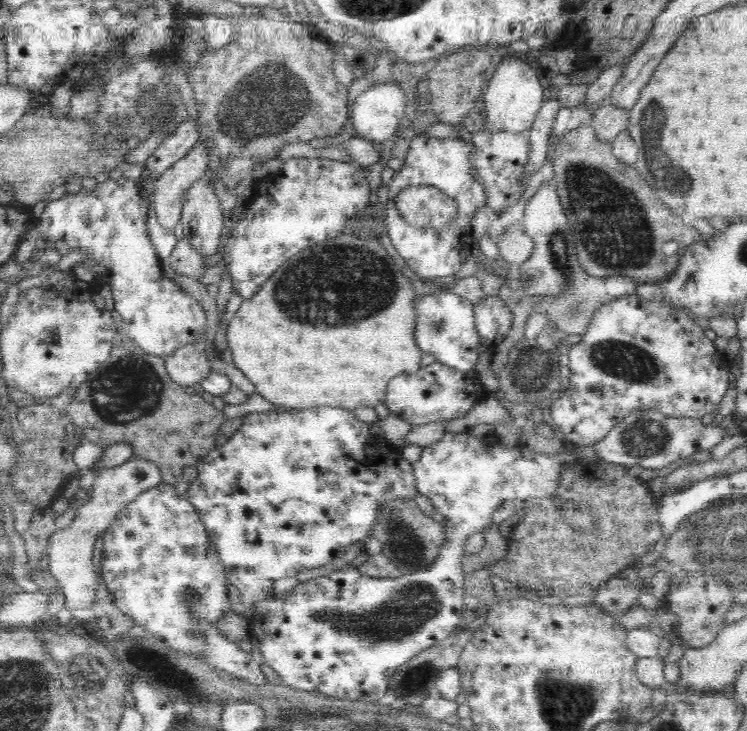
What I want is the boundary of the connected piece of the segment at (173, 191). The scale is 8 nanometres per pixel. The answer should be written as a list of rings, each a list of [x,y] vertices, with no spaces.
[[[197,142],[183,160],[170,166],[152,184],[151,194],[154,196],[152,205],[156,211],[156,218],[168,233],[171,233],[180,222],[185,192],[197,178],[209,174],[208,153],[206,144]]]

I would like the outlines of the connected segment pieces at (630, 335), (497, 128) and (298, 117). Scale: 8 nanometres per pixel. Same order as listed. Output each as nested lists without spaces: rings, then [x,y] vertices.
[[[636,293],[616,298],[603,306],[600,306],[594,312],[594,318],[588,326],[588,330],[582,335],[579,343],[570,346],[570,351],[565,356],[560,367],[560,386],[563,391],[561,397],[549,401],[546,407],[546,417],[549,423],[555,428],[560,429],[559,436],[562,437],[567,444],[574,446],[588,446],[596,444],[602,440],[619,422],[627,418],[632,412],[640,410],[640,408],[657,409],[664,416],[673,416],[674,418],[697,418],[701,420],[706,414],[712,412],[716,415],[719,409],[720,402],[726,392],[728,392],[729,380],[728,371],[719,366],[716,360],[720,360],[718,350],[712,344],[712,340],[704,335],[704,330],[696,324],[696,322],[689,317],[682,310],[677,310],[662,304],[661,302],[644,302]]]
[[[511,54],[511,57],[502,59],[497,66],[492,79],[488,81],[487,88],[484,88],[486,106],[486,122],[484,129],[486,132],[520,132],[528,134],[532,124],[543,106],[548,95],[540,84],[534,69],[525,61],[525,56]]]
[[[255,11],[247,14],[245,18],[237,23],[234,42],[217,49],[204,51],[198,62],[196,62],[196,65],[192,66],[192,68],[183,65],[186,75],[188,76],[188,81],[196,95],[196,105],[200,122],[203,124],[204,128],[206,128],[208,135],[212,138],[213,149],[218,151],[220,155],[221,179],[226,188],[234,191],[235,186],[238,186],[238,184],[244,182],[244,180],[252,180],[254,183],[257,180],[257,178],[254,178],[254,168],[256,168],[258,164],[278,159],[280,151],[283,150],[285,146],[299,142],[307,144],[315,143],[316,140],[322,137],[337,135],[341,129],[344,128],[344,124],[346,124],[348,118],[351,117],[351,110],[348,103],[349,88],[338,83],[338,80],[335,78],[332,68],[335,49],[336,46],[334,46],[334,44],[324,42],[324,40],[318,36],[318,32],[312,30],[309,26],[298,24],[298,22],[277,22],[275,17],[264,16]]]

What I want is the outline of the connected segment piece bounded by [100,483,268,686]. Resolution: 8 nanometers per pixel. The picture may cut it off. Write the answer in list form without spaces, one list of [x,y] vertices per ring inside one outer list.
[[[160,483],[139,494],[120,511],[116,520],[103,532],[102,538],[100,573],[104,586],[114,597],[116,608],[130,616],[134,625],[143,626],[146,636],[153,636],[160,648],[191,654],[248,684],[264,686],[264,683],[268,683],[250,653],[245,653],[236,643],[226,639],[219,626],[216,626],[224,614],[230,612],[231,601],[228,598],[225,568],[218,566],[221,562],[218,552],[212,550],[212,543],[208,540],[208,533],[198,511],[185,495],[180,495],[174,489],[174,485]]]

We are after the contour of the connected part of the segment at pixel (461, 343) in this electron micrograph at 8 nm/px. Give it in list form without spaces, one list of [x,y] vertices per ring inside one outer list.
[[[446,287],[440,292],[413,300],[415,306],[415,341],[422,354],[430,354],[435,362],[454,371],[472,371],[480,358],[480,335],[475,327],[474,304]]]

